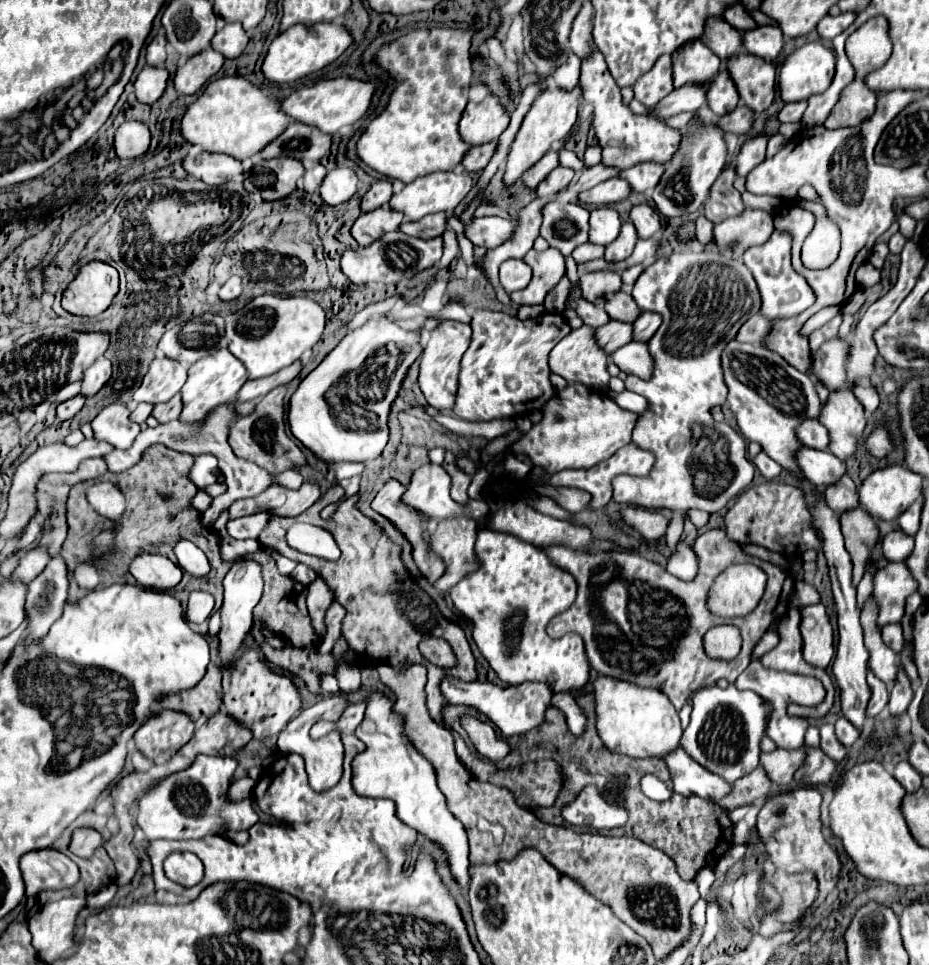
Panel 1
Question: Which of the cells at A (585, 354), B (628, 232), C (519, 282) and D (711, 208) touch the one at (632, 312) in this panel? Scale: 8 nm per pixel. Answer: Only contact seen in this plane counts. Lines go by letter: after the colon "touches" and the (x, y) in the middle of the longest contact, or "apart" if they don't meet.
A: apart
B: apart
C: apart
D: apart

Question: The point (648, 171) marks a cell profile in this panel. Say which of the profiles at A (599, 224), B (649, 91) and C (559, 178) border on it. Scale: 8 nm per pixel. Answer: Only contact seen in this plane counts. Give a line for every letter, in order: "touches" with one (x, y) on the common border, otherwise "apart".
A: apart
B: apart
C: apart

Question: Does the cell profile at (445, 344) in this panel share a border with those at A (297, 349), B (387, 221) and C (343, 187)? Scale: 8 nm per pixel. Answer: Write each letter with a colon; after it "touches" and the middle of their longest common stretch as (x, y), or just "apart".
A: apart
B: apart
C: apart

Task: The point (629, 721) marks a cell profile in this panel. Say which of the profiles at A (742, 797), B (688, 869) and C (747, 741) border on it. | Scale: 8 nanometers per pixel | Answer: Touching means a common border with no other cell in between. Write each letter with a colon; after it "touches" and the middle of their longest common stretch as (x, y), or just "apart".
A: apart
B: touches (617, 752)
C: touches (680, 738)

